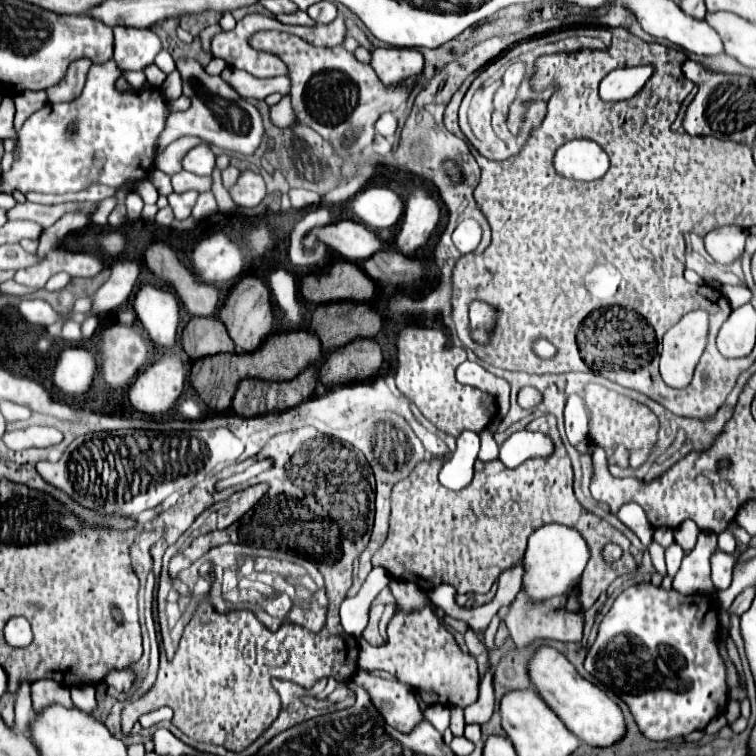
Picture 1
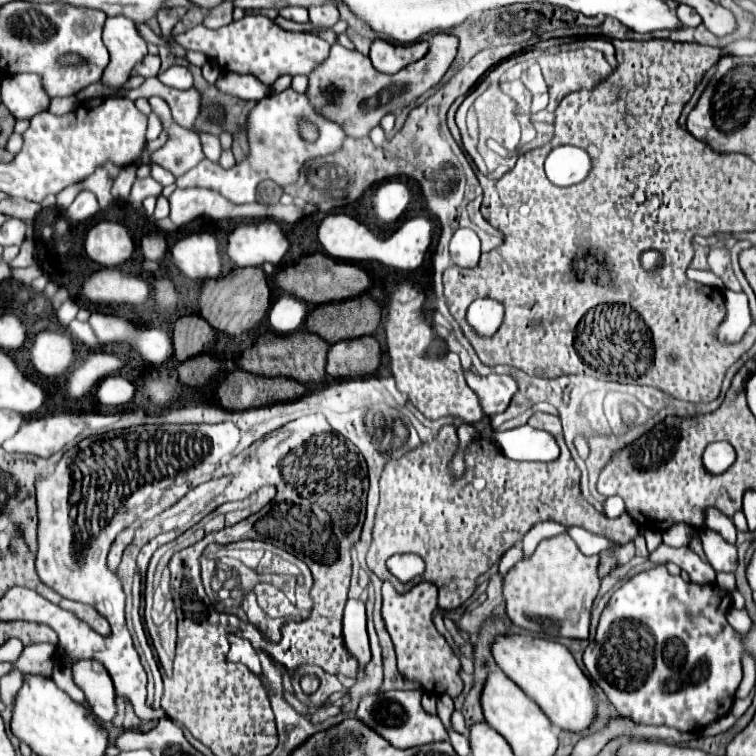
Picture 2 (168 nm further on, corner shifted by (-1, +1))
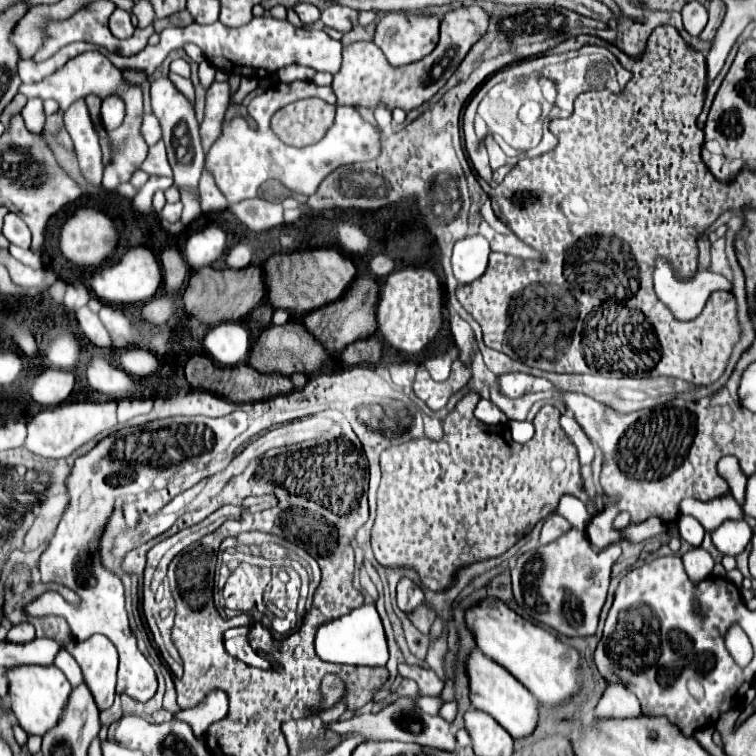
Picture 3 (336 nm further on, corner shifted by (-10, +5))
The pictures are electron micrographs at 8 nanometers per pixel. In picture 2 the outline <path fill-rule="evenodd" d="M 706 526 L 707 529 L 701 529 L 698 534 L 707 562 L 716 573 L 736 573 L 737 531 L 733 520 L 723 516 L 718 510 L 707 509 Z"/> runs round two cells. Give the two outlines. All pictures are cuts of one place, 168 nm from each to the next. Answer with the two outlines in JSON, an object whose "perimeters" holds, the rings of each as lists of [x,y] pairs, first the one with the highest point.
{"perimeters":[[[[706,510],[706,526],[707,529],[714,530],[715,533],[720,534],[729,544],[735,544],[737,531],[733,520],[723,516],[718,510]]],[[[701,529],[699,539],[702,541],[703,551],[707,562],[712,566],[715,572],[736,573],[738,568],[737,546],[729,544],[714,530]]]]}

